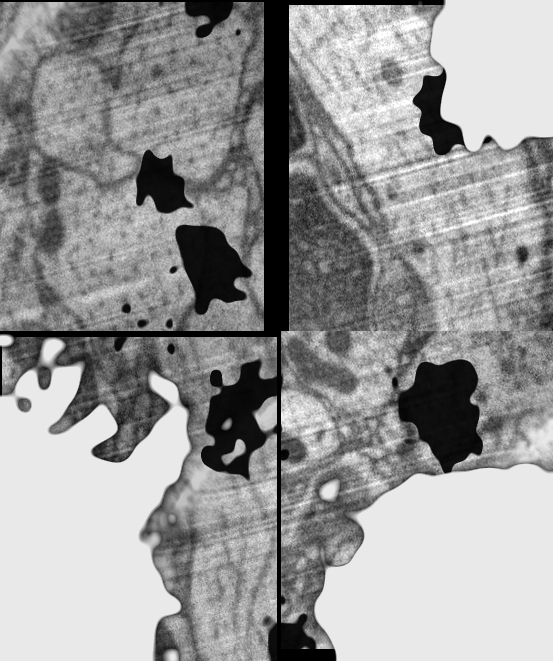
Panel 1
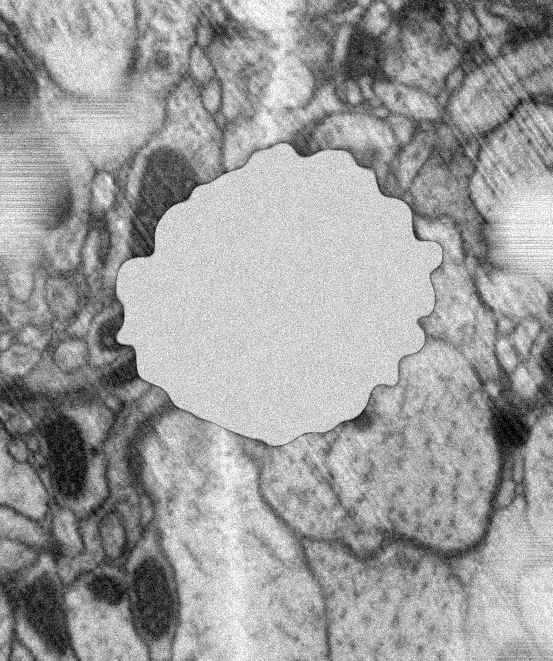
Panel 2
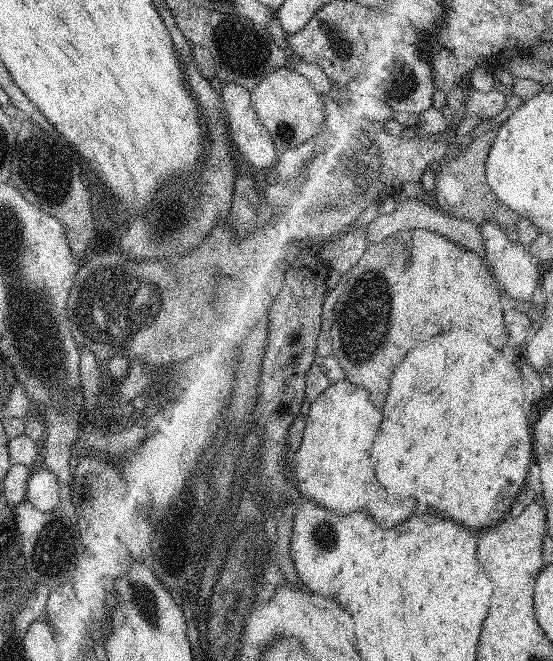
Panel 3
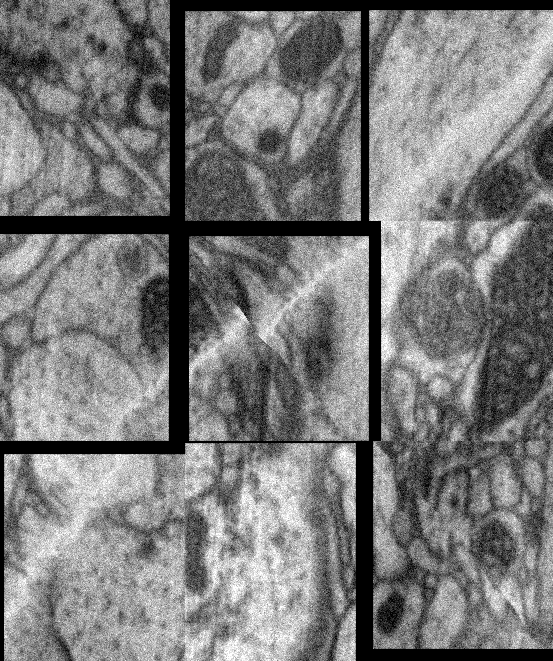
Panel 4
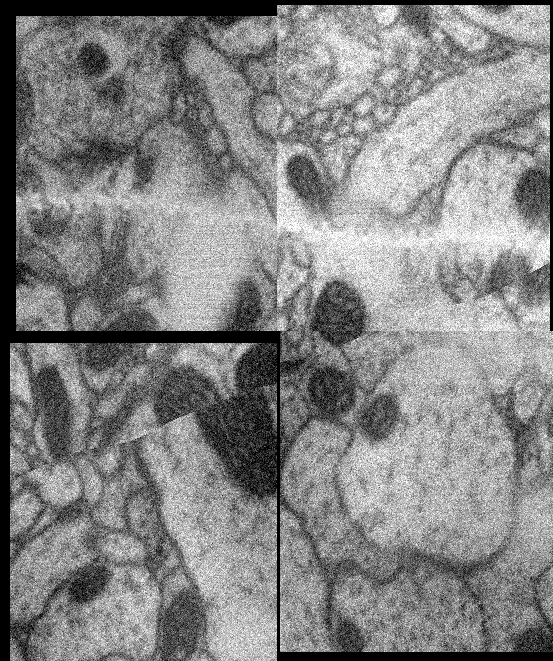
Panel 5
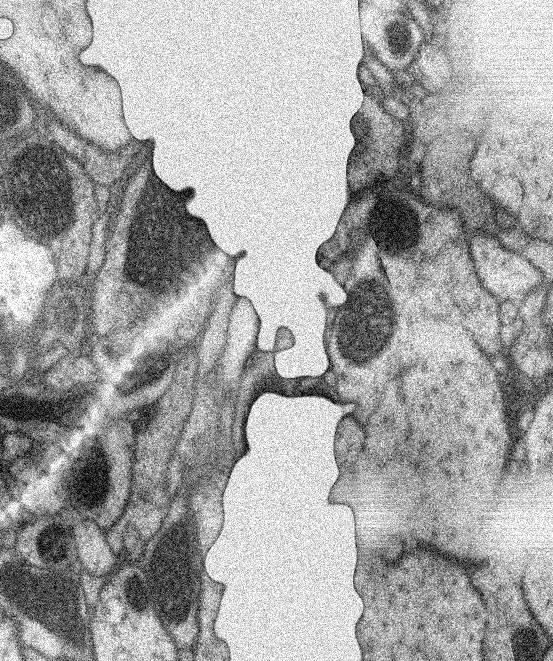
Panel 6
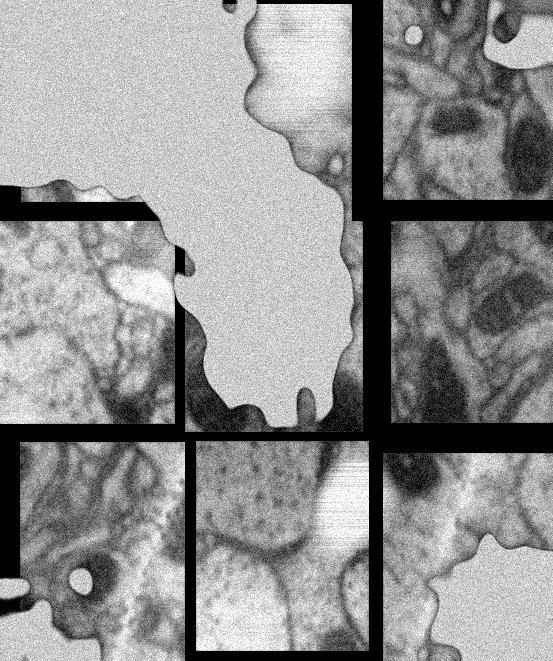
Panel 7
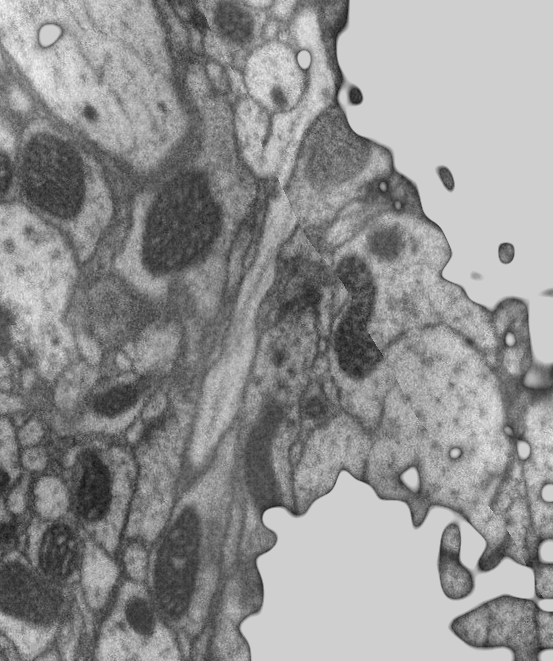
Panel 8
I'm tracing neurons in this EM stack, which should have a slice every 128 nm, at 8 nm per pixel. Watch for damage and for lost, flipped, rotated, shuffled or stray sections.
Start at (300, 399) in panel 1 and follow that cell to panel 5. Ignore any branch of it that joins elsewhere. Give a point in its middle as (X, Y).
(276, 118)

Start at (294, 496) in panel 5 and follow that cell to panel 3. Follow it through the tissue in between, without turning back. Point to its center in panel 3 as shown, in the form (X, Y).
(332, 467)

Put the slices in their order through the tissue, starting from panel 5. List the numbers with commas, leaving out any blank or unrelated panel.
5, 7, 2, 6, 8, 3, 4, 1

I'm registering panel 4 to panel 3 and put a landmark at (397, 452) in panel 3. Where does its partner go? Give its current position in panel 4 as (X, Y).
(145, 467)

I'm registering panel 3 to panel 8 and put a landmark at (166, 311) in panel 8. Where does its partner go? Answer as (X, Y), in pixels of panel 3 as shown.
(153, 305)

